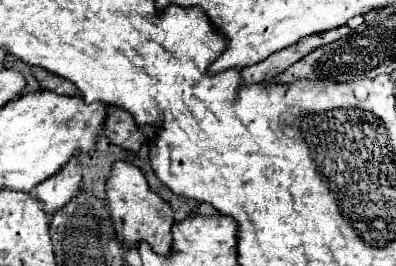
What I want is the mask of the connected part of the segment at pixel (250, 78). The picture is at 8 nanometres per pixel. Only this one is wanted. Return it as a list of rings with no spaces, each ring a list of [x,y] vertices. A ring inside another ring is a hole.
[[[340,26],[336,30],[328,30],[324,34],[312,34],[308,38],[302,38],[300,42],[296,42],[294,46],[288,46],[280,52],[274,52],[272,56],[268,56],[266,60],[254,64],[254,66],[248,66],[240,72],[242,76],[242,82],[244,84],[260,84],[268,78],[274,78],[276,74],[284,72],[288,66],[292,66],[294,62],[298,62],[302,56],[310,54],[312,50],[324,46],[324,44],[330,44],[342,36],[350,34],[350,28],[348,26]]]

